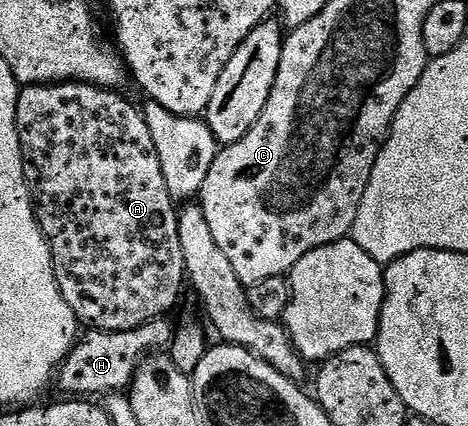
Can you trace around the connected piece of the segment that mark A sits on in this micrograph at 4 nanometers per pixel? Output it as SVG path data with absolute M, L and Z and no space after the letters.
M60 82L48 86L24 86L19 89L18 103L16 104L16 116L18 117L18 135L22 145L22 155L24 156L24 176L30 186L30 197L34 200L34 208L38 215L38 227L46 235L46 240L50 244L52 260L54 261L54 271L56 272L56 284L60 284L60 292L64 300L68 300L68 308L77 316L79 323L96 330L107 330L108 332L124 332L125 330L135 330L149 322L155 322L157 318L166 318L169 310L178 302L178 297L182 294L182 285L187 285L186 265L184 264L184 251L180 249L180 228L178 227L179 207L176 205L173 196L168 192L168 184L164 184L164 168L160 168L160 156L156 156L156 144L152 144L152 132L148 132L145 113L138 110L126 98L118 95L119 91L105 86L93 86L87 82Z

